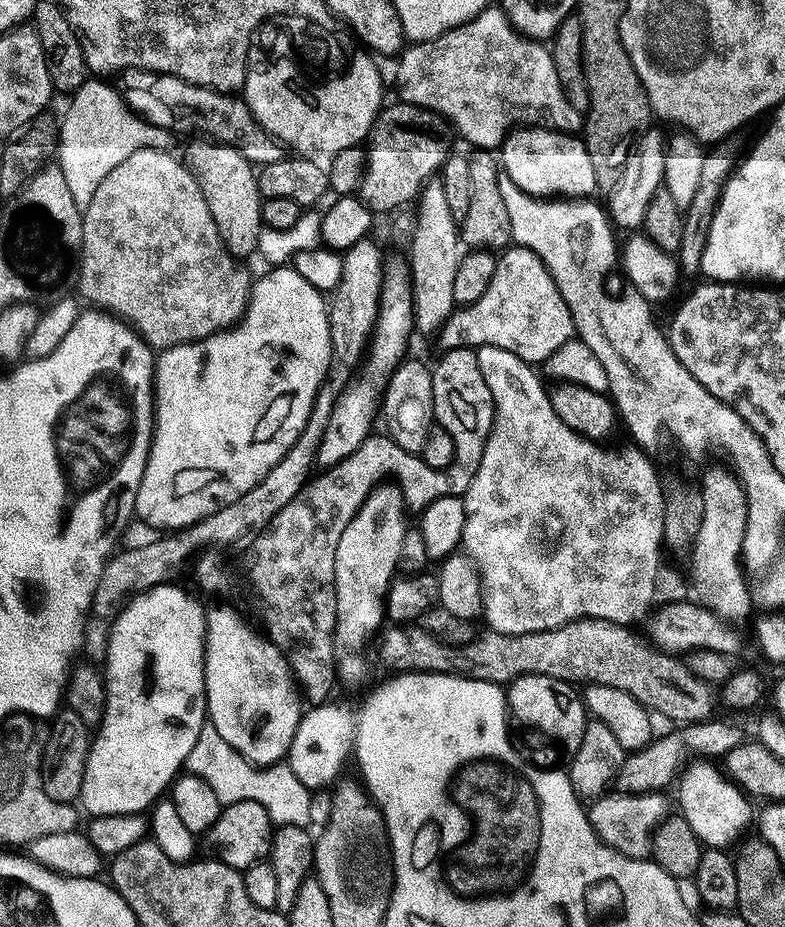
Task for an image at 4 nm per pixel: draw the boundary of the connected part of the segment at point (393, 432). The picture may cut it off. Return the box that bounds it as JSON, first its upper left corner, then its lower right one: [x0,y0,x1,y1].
[382,359,436,457]

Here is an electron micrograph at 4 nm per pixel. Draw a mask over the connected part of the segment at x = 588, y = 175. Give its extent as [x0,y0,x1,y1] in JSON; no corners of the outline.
[500,126,597,201]

